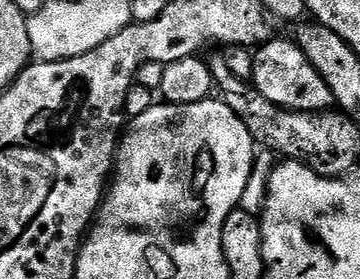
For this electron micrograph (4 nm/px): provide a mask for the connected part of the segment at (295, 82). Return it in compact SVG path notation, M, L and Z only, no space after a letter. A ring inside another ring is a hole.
M270 38L256 49L251 84L256 95L271 102L276 108L286 108L289 112L326 111L325 92L329 87L292 39Z

